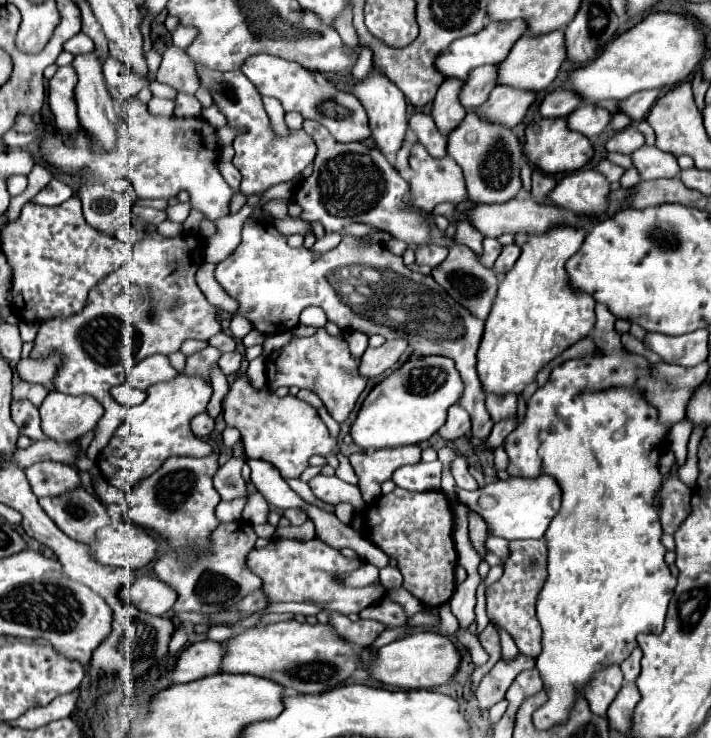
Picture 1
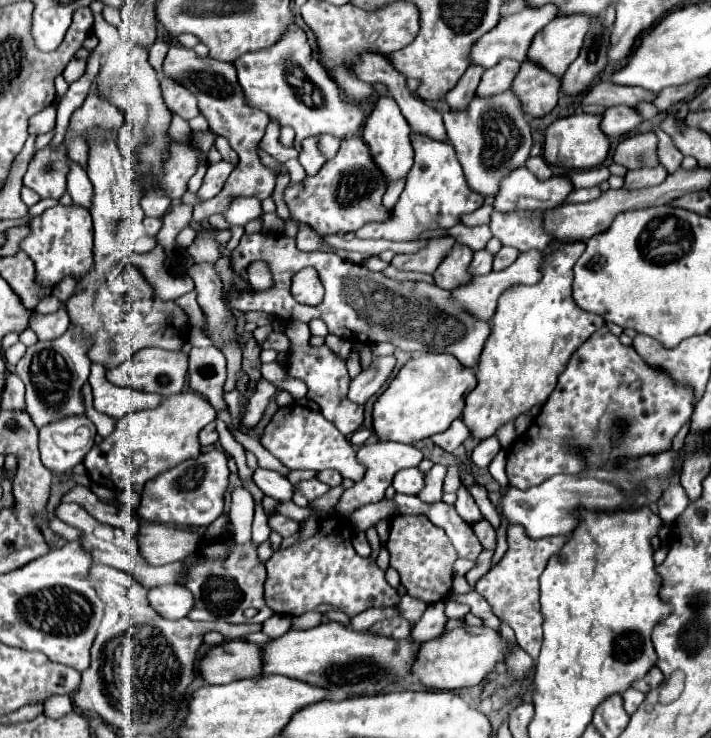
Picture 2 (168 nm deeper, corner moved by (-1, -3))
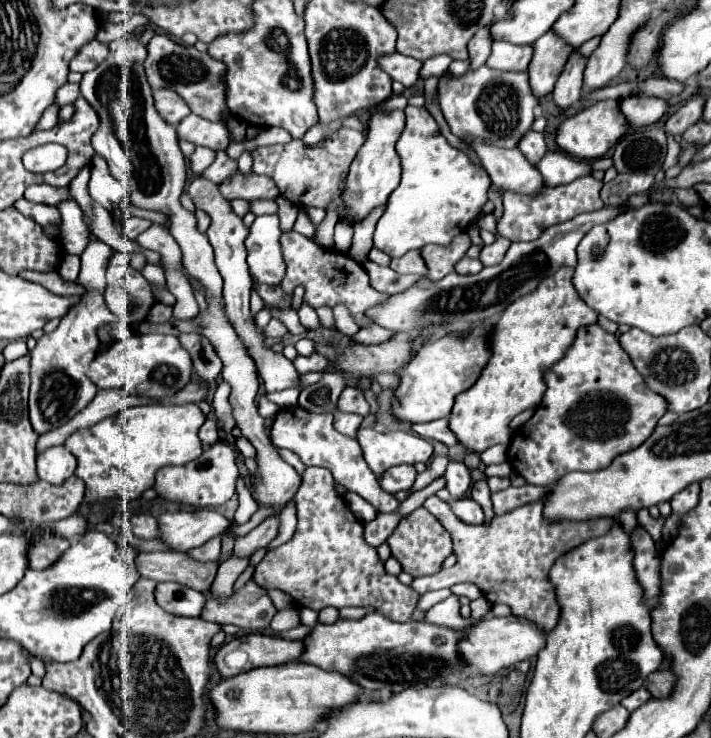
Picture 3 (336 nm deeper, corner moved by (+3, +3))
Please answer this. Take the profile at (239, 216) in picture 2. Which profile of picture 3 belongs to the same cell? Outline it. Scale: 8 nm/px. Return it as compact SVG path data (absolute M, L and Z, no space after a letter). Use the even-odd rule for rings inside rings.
M250 201L252 213L254 215L264 215L264 213L276 213L278 205L276 201Z

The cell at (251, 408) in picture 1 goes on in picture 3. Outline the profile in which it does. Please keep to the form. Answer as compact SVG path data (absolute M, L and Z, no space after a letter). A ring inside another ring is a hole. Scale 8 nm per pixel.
M302 407L280 409L276 413L276 421L272 425L270 435L272 435L274 447L294 451L302 459L304 465L318 465L318 467L330 469L336 483L340 483L348 491L354 491L360 497L364 497L368 503L374 505L376 511L392 513L400 507L400 501L394 495L380 489L378 479L374 479L374 473L370 471L368 463L364 461L364 455L362 455L362 449L360 449L358 441L350 439L350 437L346 437L346 435L342 435L334 429L332 413L316 415L316 413L304 411Z

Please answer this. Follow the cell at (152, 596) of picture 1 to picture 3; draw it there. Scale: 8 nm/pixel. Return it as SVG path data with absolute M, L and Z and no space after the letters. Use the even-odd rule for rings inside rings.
M160 583L156 587L156 601L164 611L182 617L198 617L206 603L200 591L182 587L180 583Z

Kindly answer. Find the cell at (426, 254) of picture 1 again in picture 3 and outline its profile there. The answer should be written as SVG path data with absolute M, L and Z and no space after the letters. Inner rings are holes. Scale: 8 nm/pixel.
M410 251L410 253L402 255L402 257L392 259L390 267L394 271L398 271L398 273L414 273L414 275L420 275L420 277L424 277L428 273L426 263L424 263L420 251Z

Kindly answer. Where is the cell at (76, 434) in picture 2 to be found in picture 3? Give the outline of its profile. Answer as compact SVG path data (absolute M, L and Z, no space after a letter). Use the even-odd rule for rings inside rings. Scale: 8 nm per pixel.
M64 445L52 447L36 459L38 479L50 485L64 483L66 479L70 479L70 475L74 475L74 469L76 469L76 459L72 453L68 453Z

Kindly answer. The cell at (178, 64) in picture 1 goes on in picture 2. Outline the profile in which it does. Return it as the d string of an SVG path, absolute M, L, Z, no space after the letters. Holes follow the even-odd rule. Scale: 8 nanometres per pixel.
M162 77L160 89L162 89L162 97L168 109L178 113L182 119L188 121L196 117L196 113L200 113L198 103L194 101L194 93L190 93L184 85L178 85L178 81L170 81L168 77Z

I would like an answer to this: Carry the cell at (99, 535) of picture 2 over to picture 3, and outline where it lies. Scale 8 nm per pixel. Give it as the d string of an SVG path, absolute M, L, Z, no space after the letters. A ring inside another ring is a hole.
M154 551L154 553L140 553L136 557L136 565L142 577L154 581L176 581L196 591L208 591L218 563L202 563L186 553L176 551Z

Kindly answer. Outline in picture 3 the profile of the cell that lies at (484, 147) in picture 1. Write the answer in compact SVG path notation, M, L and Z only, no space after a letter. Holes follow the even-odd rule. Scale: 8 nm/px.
M482 65L460 77L448 77L448 73L444 73L438 83L438 103L456 137L464 139L478 135L492 145L510 149L516 147L522 135L530 131L538 99L530 91L526 73L494 71Z

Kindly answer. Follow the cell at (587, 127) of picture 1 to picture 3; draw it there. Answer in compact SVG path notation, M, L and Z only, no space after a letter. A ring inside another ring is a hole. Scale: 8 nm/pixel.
M632 95L620 101L620 109L632 127L644 127L660 121L660 117L668 111L668 101L660 97Z

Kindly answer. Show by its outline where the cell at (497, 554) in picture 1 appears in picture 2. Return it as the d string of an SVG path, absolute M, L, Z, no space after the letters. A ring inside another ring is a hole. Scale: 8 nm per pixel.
M486 519L478 521L476 525L472 525L472 529L474 529L474 533L480 539L484 549L496 549L496 531L492 529L492 525Z

